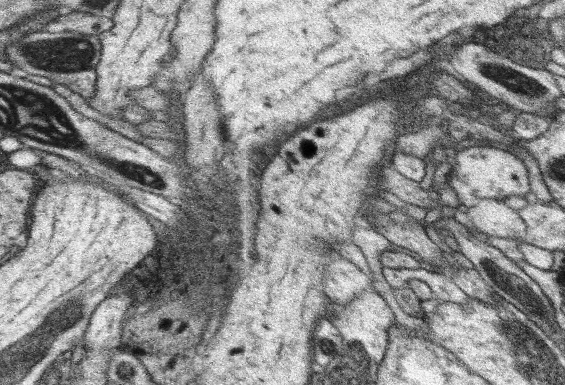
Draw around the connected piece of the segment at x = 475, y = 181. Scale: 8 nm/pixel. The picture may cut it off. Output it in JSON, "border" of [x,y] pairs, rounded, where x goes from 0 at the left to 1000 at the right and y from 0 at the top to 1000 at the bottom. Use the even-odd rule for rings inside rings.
{"border":[[[825,371],[811,397],[811,426],[798,444],[791,475],[807,499],[816,540],[841,538],[853,517],[896,522],[901,512],[929,512],[942,496],[936,439],[922,405],[880,387],[873,377]]]}

